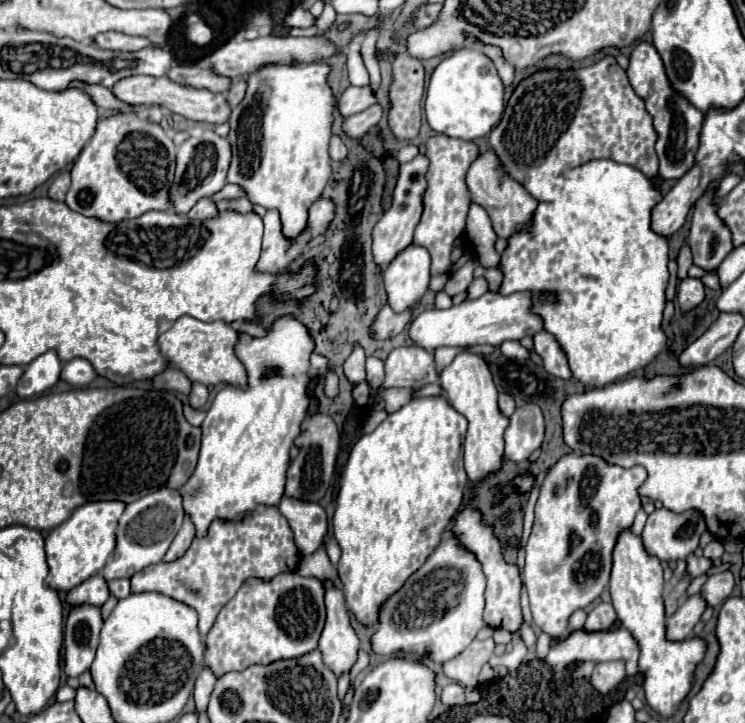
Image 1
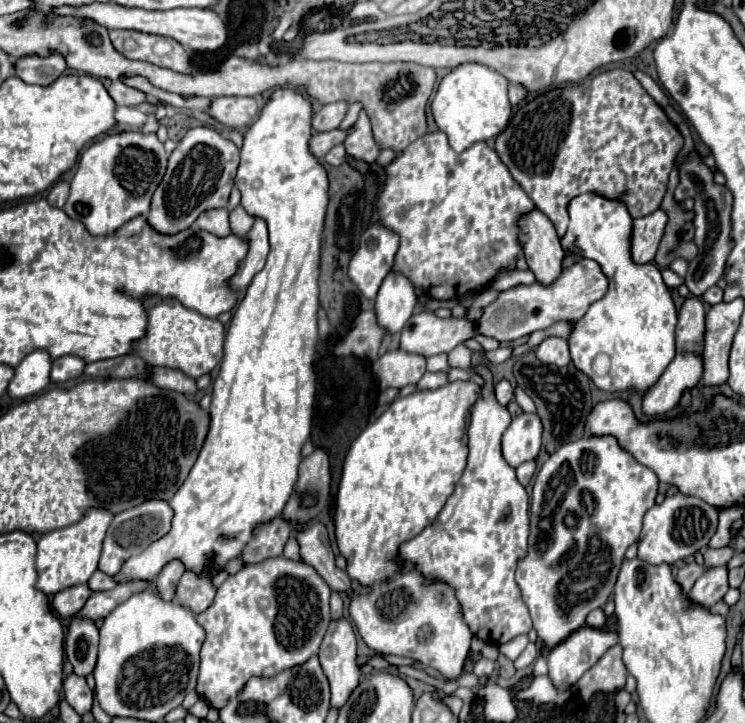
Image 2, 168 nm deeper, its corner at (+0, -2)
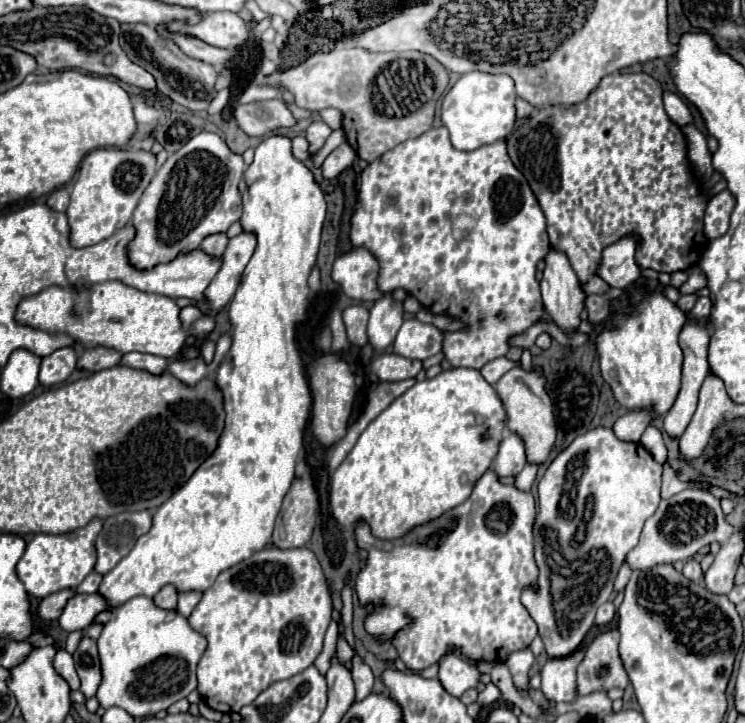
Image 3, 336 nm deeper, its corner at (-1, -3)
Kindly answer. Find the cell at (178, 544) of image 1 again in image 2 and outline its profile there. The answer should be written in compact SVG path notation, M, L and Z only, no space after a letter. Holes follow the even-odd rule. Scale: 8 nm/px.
M173 559L171 563L167 563L167 567L163 567L163 571L159 573L155 585L157 585L157 593L159 597L163 597L165 601L173 601L173 593L175 593L175 585L177 581L181 579L185 567L183 567L183 561L179 559Z

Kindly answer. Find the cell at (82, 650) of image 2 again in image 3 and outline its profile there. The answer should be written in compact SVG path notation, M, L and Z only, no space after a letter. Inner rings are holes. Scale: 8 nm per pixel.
M88 636L82 638L78 650L74 652L74 662L76 662L76 672L80 676L80 692L86 698L92 698L102 680L98 650L96 650L96 642L92 638L88 638Z

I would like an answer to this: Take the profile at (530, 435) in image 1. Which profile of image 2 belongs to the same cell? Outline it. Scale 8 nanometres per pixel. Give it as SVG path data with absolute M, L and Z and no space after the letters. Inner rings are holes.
M521 413L503 435L503 457L511 467L535 459L541 449L543 425L535 413Z

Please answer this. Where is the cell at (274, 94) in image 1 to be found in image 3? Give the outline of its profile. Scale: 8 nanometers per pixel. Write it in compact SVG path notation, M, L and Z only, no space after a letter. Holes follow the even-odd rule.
M284 136L266 138L256 148L254 162L244 174L248 192L240 224L244 232L256 234L256 252L242 274L242 282L228 310L234 326L232 348L216 374L216 384L224 392L226 410L226 426L220 444L192 478L154 512L150 532L140 536L130 554L124 556L114 570L104 574L98 594L106 600L108 608L94 618L96 624L112 620L114 610L134 596L142 594L154 598L166 584L172 584L178 592L204 592L214 584L222 570L246 560L270 542L278 510L294 480L296 456L302 450L302 434L312 404L304 366L294 342L294 326L309 318L312 293L308 276L316 264L320 232L326 218L324 194L314 182L312 172L292 156L290 144L290 138Z

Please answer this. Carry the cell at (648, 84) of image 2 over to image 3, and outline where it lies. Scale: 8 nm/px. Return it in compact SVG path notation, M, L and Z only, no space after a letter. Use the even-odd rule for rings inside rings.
M664 92L664 108L666 108L666 114L670 116L670 120L676 122L680 128L692 124L692 112L678 94Z

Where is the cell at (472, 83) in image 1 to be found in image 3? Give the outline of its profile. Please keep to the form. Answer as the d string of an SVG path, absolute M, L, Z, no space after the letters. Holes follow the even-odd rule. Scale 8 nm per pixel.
M464 74L442 100L442 122L450 132L452 146L456 150L476 150L484 144L492 144L500 138L506 138L516 124L514 100L514 80L508 74Z

